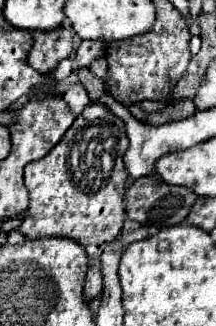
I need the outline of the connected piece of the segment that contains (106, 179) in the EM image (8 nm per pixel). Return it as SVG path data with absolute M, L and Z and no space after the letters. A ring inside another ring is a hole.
M90 103L64 133L64 137L38 161L24 167L24 183L30 193L28 217L19 230L28 239L42 237L72 237L86 245L88 273L84 283L86 299L92 301L102 291L102 263L100 255L122 229L124 213L124 183L126 169L122 155L128 139L124 121L120 121L104 103Z

